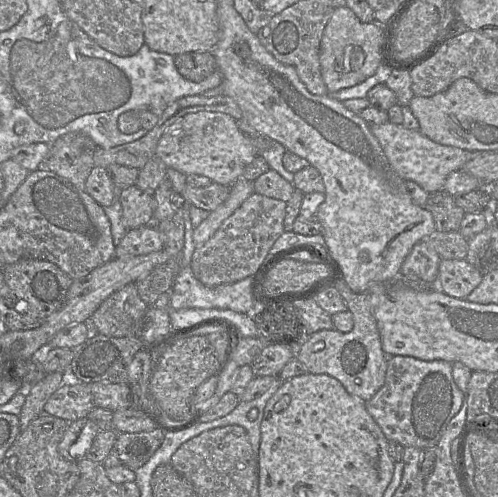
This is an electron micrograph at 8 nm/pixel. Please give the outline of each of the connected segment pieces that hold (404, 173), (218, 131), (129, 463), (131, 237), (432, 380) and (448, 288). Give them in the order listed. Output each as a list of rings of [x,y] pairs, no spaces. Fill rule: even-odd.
[[[387,122],[370,127],[370,130],[380,143],[393,170],[405,181],[416,182],[429,194],[442,191],[447,176],[460,170],[470,153],[457,147],[433,142],[420,131],[406,129],[402,124]]]
[[[201,111],[189,113],[170,125],[158,142],[155,155],[167,166],[183,174],[203,175],[212,182],[232,185],[258,155],[250,140],[230,115]]]
[[[157,428],[137,433],[119,433],[114,446],[122,463],[132,470],[146,464],[164,440],[165,432]]]
[[[153,225],[128,230],[119,245],[115,257],[138,256],[164,249],[164,235]]]
[[[386,355],[387,370],[383,386],[365,407],[388,441],[405,447],[436,447],[449,421],[459,412],[464,393],[452,376],[452,363],[424,361],[411,356]]]
[[[442,259],[439,263],[438,288],[450,297],[466,299],[482,279],[480,270],[465,259]]]

